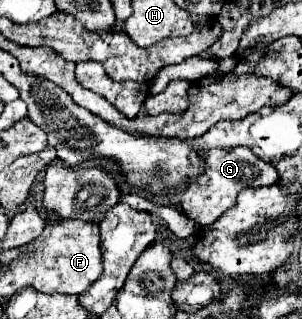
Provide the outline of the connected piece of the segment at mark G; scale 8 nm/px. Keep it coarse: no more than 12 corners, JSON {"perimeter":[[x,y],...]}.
{"perimeter":[[246,147],[204,153],[182,211],[200,227],[228,211],[242,189],[278,181]]}

